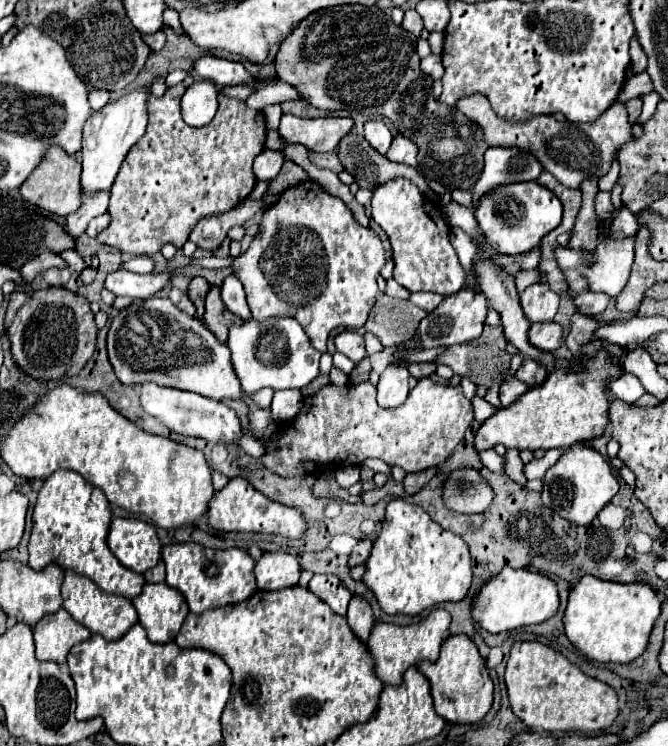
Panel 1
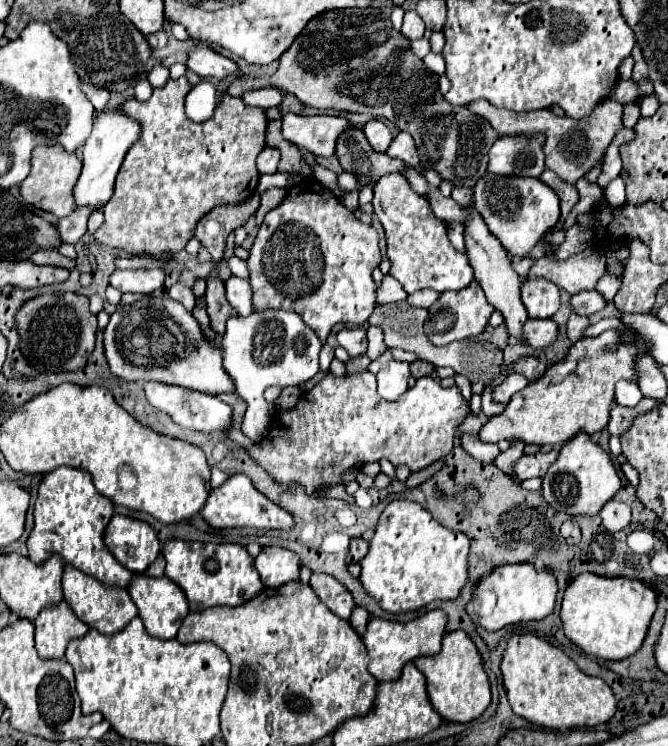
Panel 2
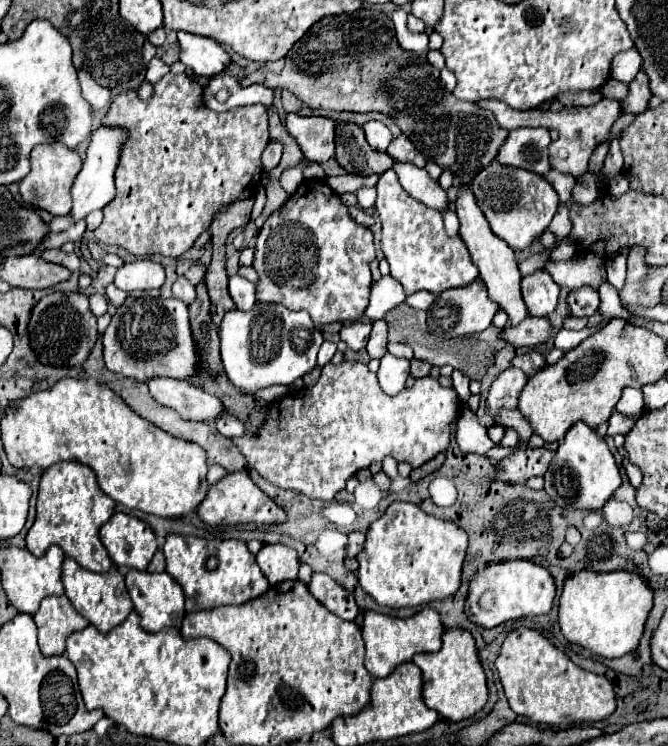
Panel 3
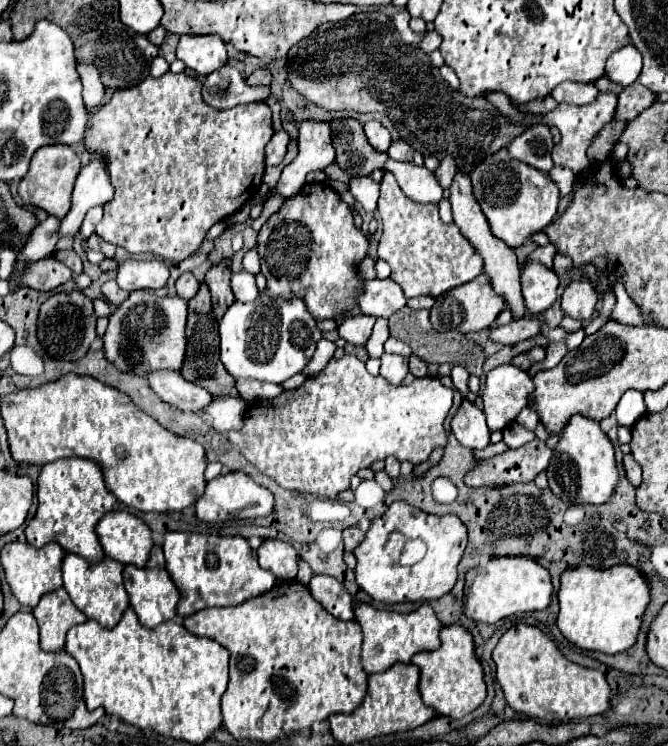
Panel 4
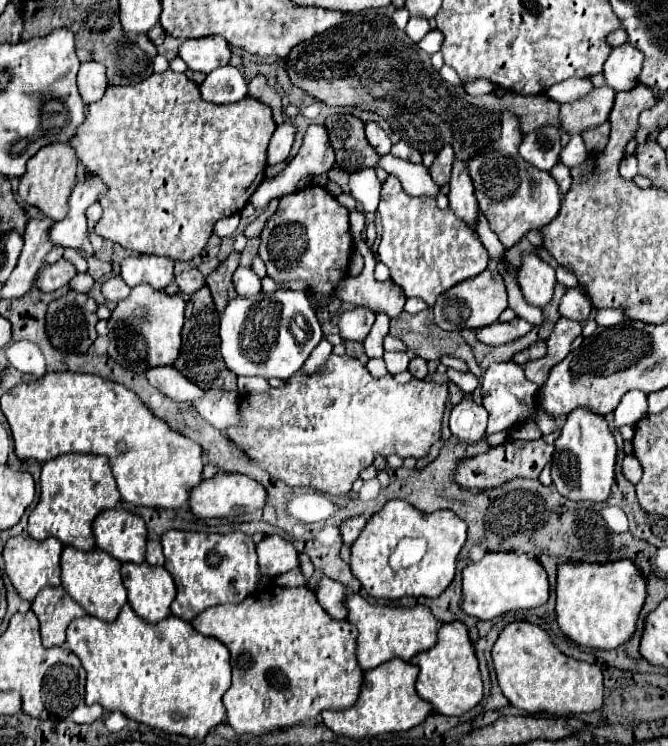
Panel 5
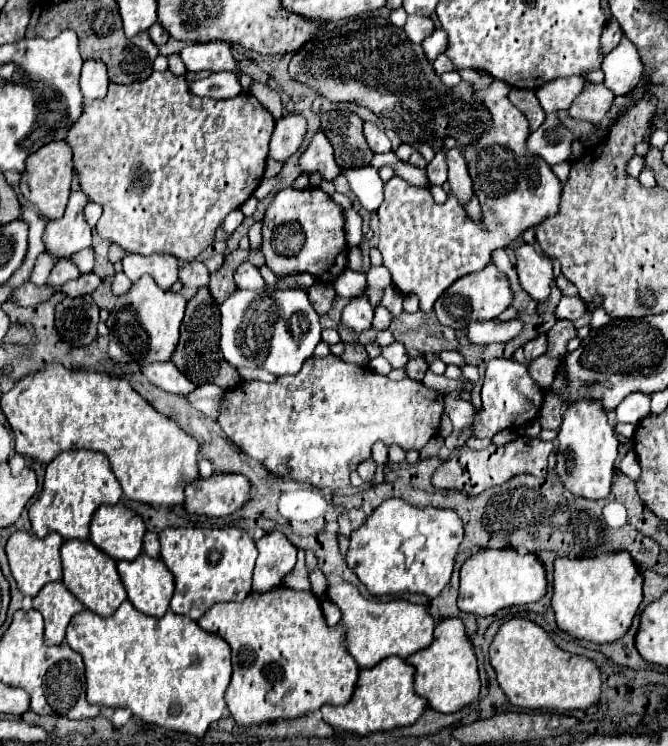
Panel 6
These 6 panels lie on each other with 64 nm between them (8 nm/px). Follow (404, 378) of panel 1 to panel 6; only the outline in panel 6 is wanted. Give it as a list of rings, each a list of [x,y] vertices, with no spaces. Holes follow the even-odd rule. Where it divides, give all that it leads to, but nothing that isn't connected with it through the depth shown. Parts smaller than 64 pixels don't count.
[[[400,342],[388,346],[388,348],[382,348],[382,356],[390,362],[392,368],[406,368],[406,362],[408,362],[408,354],[404,350],[404,346]]]

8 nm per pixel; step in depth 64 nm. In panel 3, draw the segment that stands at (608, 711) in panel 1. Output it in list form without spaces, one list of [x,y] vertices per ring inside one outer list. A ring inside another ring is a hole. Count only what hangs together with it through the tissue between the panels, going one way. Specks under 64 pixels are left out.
[[[512,630],[496,658],[496,670],[510,708],[528,716],[532,724],[548,728],[570,728],[580,722],[598,722],[616,710],[612,684],[598,674],[578,668],[562,650],[536,630]]]

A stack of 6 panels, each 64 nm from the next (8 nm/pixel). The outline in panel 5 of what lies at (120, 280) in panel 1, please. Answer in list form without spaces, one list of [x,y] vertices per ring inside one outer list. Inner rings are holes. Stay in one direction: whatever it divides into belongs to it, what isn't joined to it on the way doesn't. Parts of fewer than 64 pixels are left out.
[[[142,256],[142,258],[124,258],[120,276],[134,288],[138,284],[150,284],[156,290],[166,288],[174,280],[174,262],[164,256]]]

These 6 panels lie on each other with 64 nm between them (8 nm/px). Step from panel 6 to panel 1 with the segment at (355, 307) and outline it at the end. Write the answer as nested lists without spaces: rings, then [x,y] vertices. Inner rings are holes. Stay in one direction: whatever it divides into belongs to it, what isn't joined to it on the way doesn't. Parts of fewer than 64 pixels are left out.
[[[346,330],[334,338],[334,344],[336,344],[336,350],[342,352],[344,356],[348,356],[352,362],[360,362],[362,358],[366,358],[364,338],[358,332]]]

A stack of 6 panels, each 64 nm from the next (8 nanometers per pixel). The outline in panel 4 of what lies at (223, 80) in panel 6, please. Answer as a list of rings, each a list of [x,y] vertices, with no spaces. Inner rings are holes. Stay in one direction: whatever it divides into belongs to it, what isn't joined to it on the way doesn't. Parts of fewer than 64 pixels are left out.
[[[224,66],[206,78],[202,86],[202,96],[208,106],[216,110],[228,110],[238,104],[266,102],[270,98],[270,88],[248,86],[236,68]],[[220,92],[224,92],[224,96],[220,96]]]

